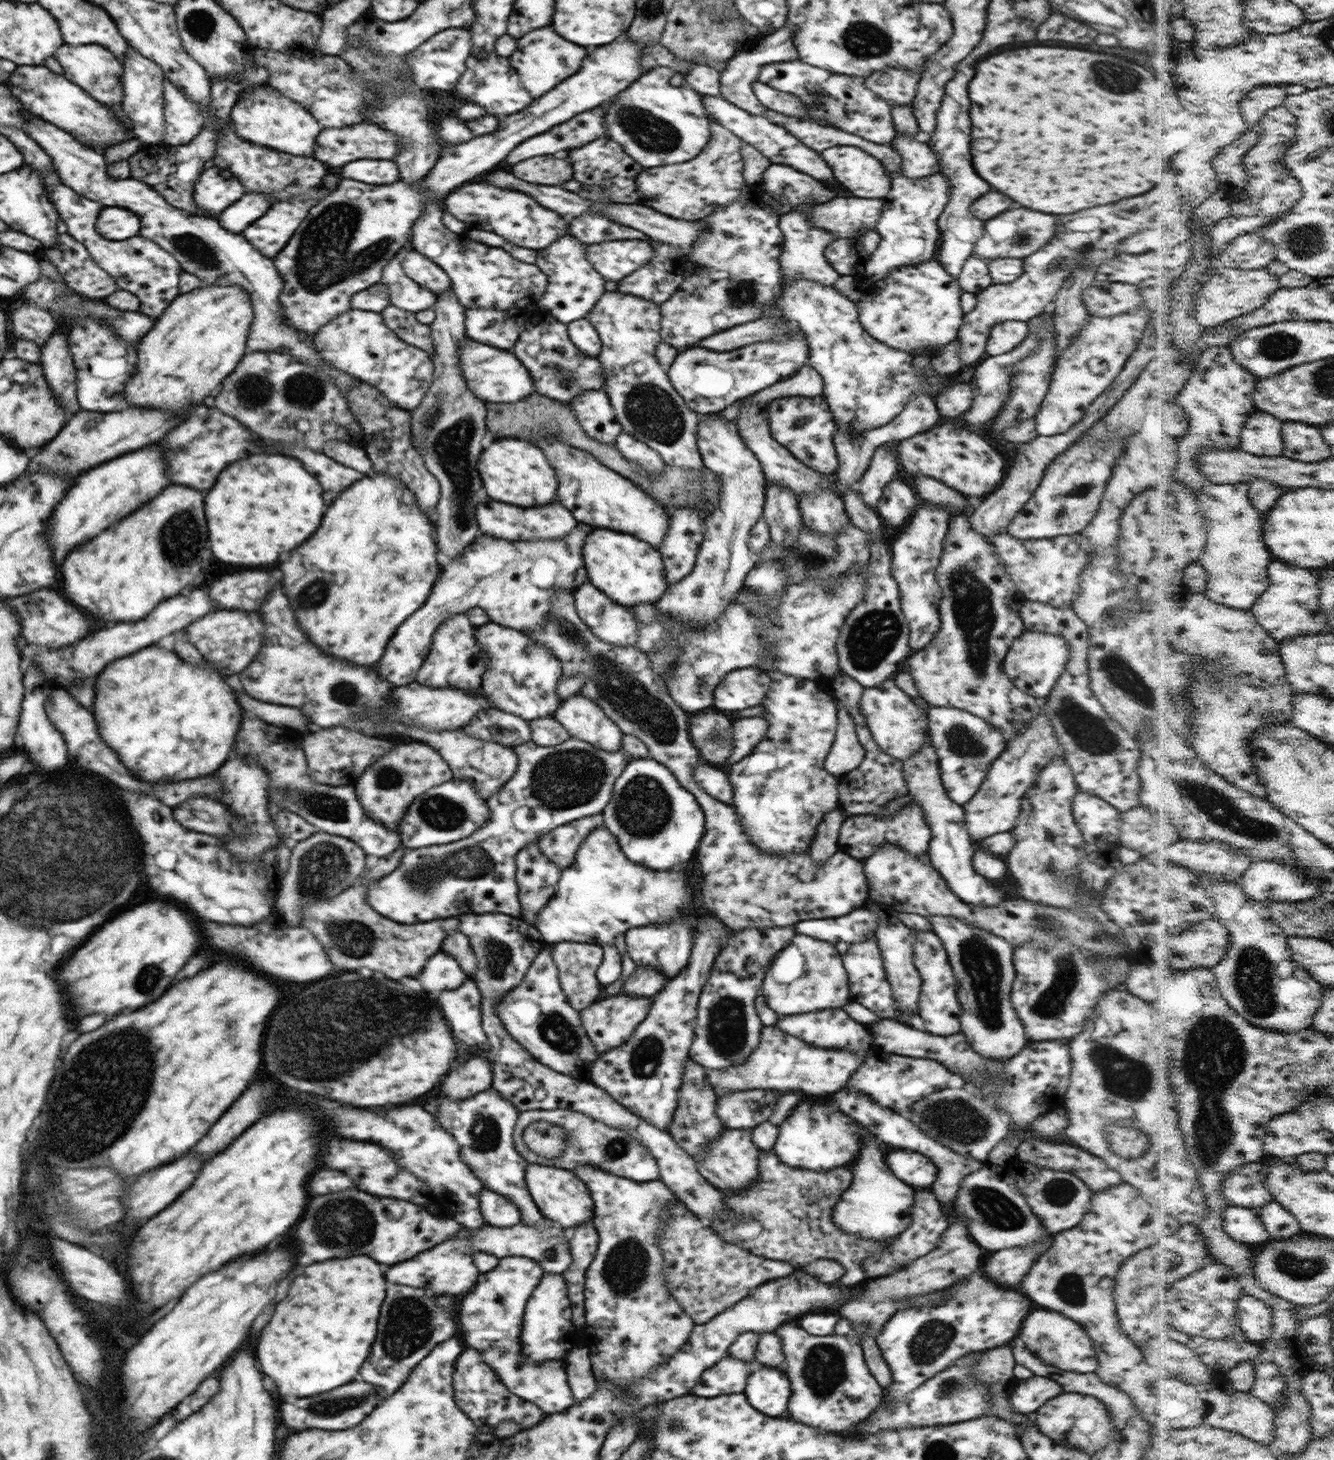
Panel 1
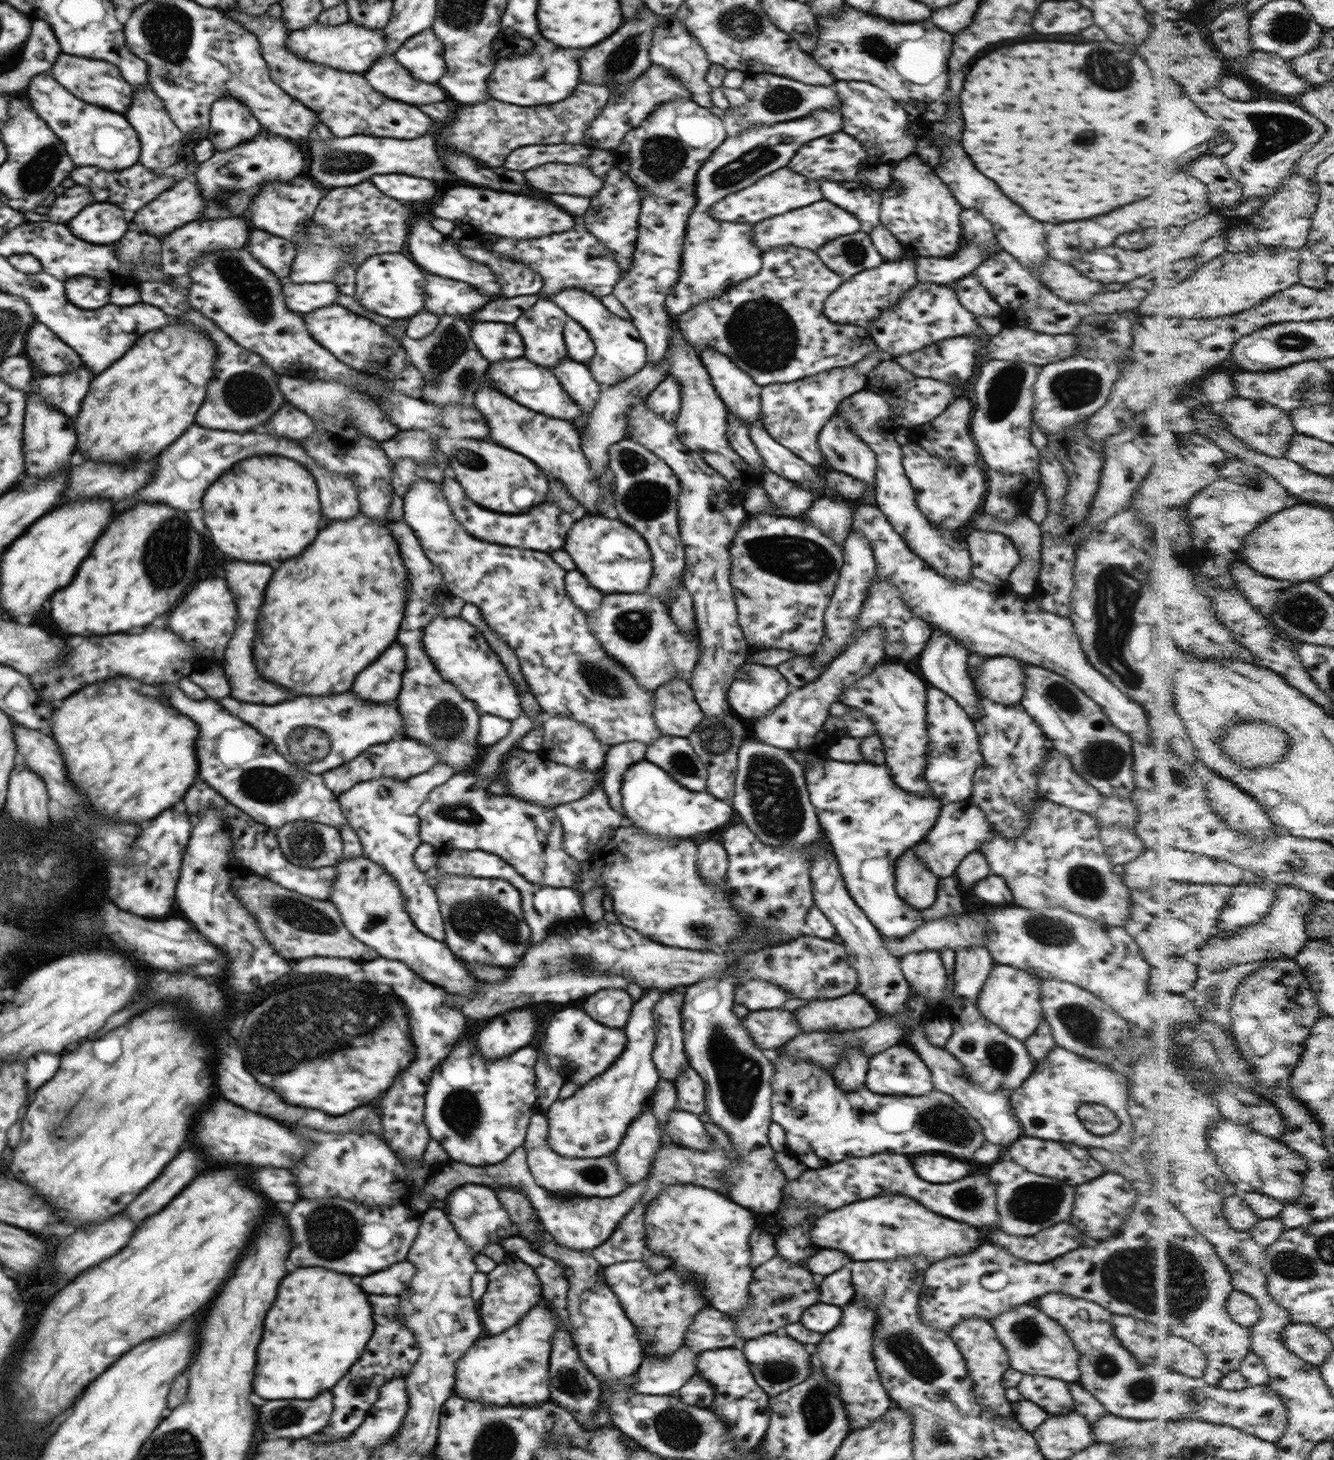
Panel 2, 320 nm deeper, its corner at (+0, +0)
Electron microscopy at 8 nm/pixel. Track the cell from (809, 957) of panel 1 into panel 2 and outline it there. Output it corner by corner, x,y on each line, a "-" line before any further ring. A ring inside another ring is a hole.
750,980
740,984
735,990
734,1002
746,1006
749,1011
767,1011
782,1008
782,1004
790,998
787,990
766,982
765,980

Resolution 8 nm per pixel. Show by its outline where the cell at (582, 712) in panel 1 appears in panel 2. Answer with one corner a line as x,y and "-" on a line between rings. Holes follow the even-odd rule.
548,716
543,722
543,738
542,748
544,754
542,754
547,760
552,762
558,762
560,764
565,764
566,766
571,766
572,768
584,768
590,772
597,772
603,764
605,763
605,756
607,753
608,746
602,744
596,737
592,730
585,724
580,724
575,720
570,720
570,717
556,716
552,718

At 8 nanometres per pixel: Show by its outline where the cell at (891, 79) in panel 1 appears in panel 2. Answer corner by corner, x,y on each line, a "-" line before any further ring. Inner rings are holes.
835,81
832,87
841,99
842,132
864,146
868,165
893,165
915,154
917,139
908,134
910,115
887,92
860,81

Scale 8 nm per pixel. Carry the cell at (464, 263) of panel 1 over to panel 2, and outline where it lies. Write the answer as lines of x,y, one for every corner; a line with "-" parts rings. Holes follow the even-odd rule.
418,218
407,236
408,250
414,261
423,271
429,274
437,274
444,278
452,280
464,280
468,284
472,284
474,288
480,288
484,296
488,298
498,298
500,296
500,284
496,282
496,276
492,274
492,270
484,264
478,264
474,260
468,260
466,256
462,256
454,246
453,242
448,240
448,236
440,234
433,226
430,226
428,218

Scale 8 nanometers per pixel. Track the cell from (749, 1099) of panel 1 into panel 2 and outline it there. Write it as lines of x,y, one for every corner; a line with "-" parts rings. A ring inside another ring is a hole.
688,1064
674,1082
676,1108
694,1115
706,1112
706,1084
700,1075

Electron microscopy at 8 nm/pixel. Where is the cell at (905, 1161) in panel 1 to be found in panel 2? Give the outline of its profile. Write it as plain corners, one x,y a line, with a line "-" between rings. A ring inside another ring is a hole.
920,1156
914,1160
914,1170
932,1184
946,1184
962,1180
974,1173
976,1168
968,1160
952,1160
946,1156

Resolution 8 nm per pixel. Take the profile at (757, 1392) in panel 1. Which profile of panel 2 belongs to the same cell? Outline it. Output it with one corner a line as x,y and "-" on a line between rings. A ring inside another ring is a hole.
770,1333
748,1339
740,1348
748,1360
751,1373
760,1388
770,1397
804,1382
811,1373
810,1354
807,1345
788,1335

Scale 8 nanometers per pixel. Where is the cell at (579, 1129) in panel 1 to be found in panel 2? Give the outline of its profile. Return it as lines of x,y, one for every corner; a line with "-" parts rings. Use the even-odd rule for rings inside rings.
536,1112
530,1118
523,1145
524,1150
526,1150
530,1172
538,1186
552,1195
565,1198
572,1198
573,1196
610,1198
620,1194
628,1186
619,1173
617,1163
612,1156
568,1158
552,1152
552,1148
548,1148
548,1142
546,1142
546,1130
548,1128
548,1119
546,1119
545,1114

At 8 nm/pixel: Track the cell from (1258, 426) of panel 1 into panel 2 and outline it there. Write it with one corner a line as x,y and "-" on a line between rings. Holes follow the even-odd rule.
1241,395
1235,397
1228,402
1224,402
1220,407
1232,432
1244,439
1254,450
1268,453
1273,457
1286,457
1297,433
1291,413
1270,404
1270,402
1252,400

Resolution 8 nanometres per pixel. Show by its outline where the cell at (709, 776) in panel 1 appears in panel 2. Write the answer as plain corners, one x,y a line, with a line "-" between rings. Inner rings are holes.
662,736
647,745
645,759
659,766
676,782
691,791
707,788
707,766
687,738

